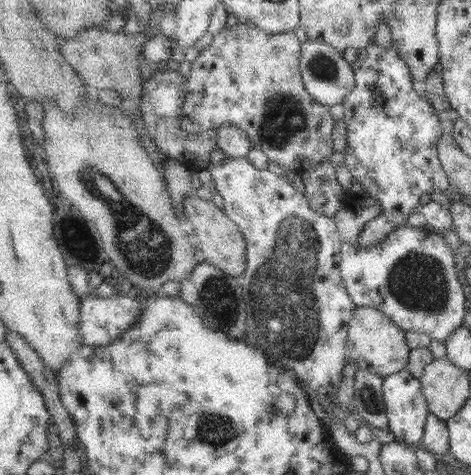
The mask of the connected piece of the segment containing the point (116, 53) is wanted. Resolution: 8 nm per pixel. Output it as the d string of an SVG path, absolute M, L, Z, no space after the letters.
M87 28L72 38L64 38L60 40L61 52L63 56L71 63L71 66L77 71L85 83L94 91L99 89L113 89L121 98L120 108L127 111L140 133L140 139L144 145L144 150L150 153L155 167L158 167L160 175L163 176L163 154L158 152L155 142L152 142L151 136L141 119L141 99L144 94L146 85L142 83L139 63L137 58L138 51L131 51L131 35L118 34L116 32L107 31L104 28Z

